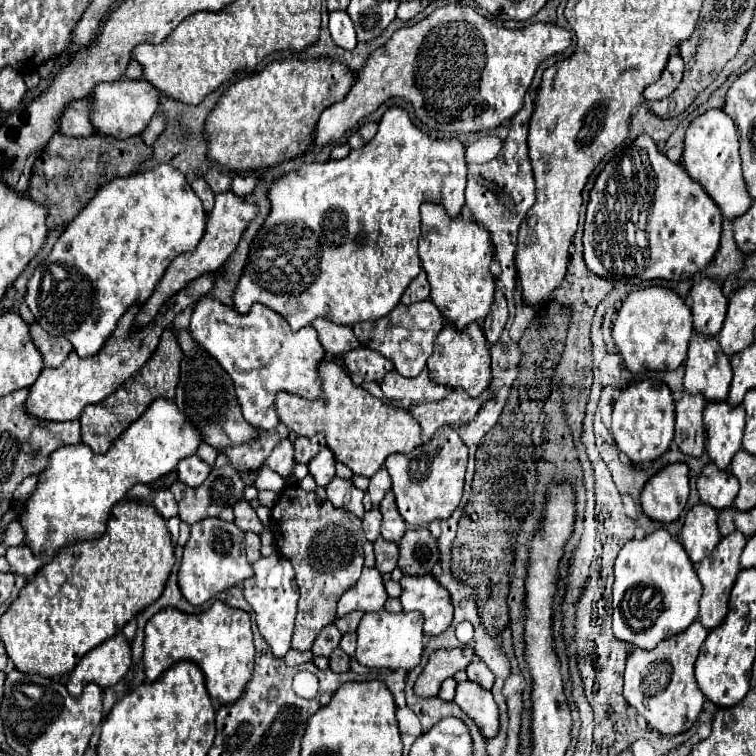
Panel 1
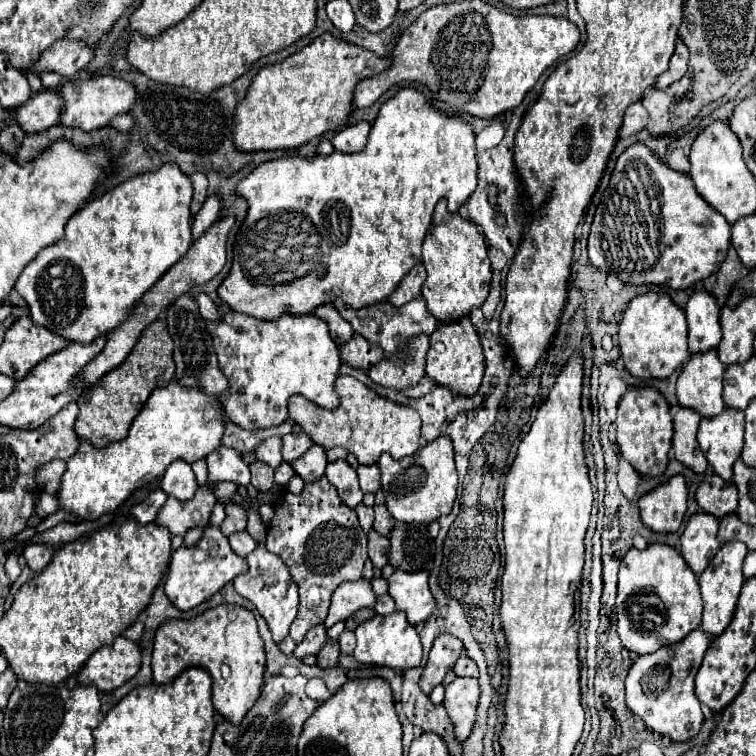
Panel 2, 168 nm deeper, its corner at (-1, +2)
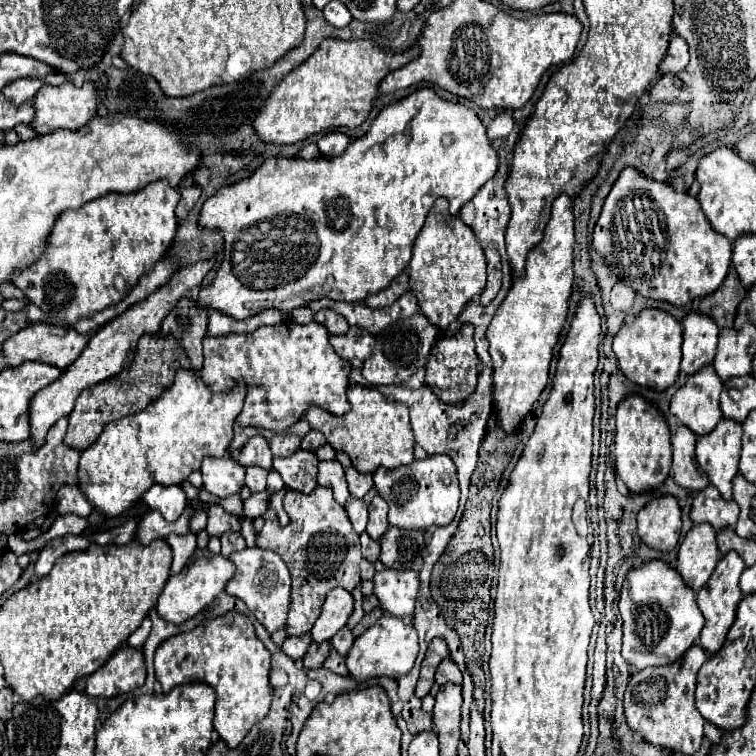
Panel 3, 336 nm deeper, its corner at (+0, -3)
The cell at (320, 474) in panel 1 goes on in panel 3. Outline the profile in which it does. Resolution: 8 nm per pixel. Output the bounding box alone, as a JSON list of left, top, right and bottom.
[274,450,318,494]

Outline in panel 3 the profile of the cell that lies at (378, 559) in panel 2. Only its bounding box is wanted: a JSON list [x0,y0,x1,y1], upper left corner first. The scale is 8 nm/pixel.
[360,532,380,562]

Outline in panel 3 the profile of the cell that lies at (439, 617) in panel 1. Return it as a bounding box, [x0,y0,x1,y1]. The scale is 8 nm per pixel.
[374,568,418,620]

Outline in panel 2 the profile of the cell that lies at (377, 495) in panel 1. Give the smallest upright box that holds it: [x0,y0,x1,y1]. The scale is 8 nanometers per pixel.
[357,465,381,493]

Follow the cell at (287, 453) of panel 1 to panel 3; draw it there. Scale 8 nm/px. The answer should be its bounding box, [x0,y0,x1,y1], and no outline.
[238,436,272,470]

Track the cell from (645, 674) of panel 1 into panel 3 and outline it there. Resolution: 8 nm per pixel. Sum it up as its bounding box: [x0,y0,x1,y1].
[624,644,706,754]

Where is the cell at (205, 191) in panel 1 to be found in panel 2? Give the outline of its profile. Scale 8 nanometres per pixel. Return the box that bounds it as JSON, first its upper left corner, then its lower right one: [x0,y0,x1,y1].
[191,173,207,215]

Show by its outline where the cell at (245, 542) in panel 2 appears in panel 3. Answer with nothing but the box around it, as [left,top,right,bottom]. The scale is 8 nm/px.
[220,532,246,558]

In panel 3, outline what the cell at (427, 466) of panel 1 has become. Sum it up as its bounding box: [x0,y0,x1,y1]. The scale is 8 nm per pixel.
[374,454,458,530]

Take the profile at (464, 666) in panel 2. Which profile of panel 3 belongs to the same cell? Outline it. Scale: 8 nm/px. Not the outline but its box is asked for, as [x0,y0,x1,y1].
[436,658,462,684]

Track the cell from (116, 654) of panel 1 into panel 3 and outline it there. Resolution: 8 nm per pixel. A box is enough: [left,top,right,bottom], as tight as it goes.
[86,648,146,698]

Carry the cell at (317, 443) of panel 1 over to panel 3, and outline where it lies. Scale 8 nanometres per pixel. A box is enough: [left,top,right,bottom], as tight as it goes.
[270,434,300,458]

